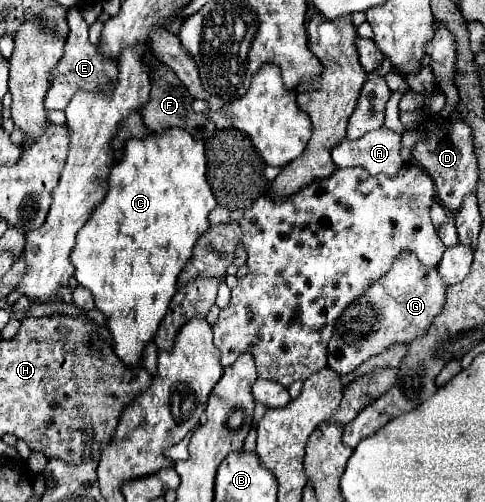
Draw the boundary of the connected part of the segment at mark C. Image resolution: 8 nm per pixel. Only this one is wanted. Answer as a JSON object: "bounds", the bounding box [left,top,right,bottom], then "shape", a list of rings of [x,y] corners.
{"bounds":[71,127,217,365],"shape":[[[171,127],[169,131],[161,131],[161,135],[147,135],[145,139],[129,139],[129,143],[125,143],[125,149],[123,149],[123,157],[121,161],[117,161],[111,171],[109,171],[109,177],[107,177],[107,193],[103,197],[103,201],[93,209],[91,217],[87,219],[87,223],[83,225],[83,229],[77,233],[77,243],[73,247],[73,253],[71,253],[71,261],[73,261],[73,267],[75,267],[75,279],[79,281],[79,285],[87,287],[93,297],[95,297],[95,305],[97,309],[105,315],[107,319],[107,327],[113,335],[113,343],[115,343],[115,353],[121,361],[125,361],[125,365],[137,365],[139,363],[139,357],[141,357],[141,351],[143,347],[155,337],[157,333],[157,327],[163,319],[163,315],[167,313],[167,307],[169,307],[169,301],[171,297],[175,295],[177,291],[177,275],[181,273],[183,265],[187,263],[187,259],[191,257],[191,251],[199,239],[199,235],[203,235],[207,229],[209,229],[209,221],[207,221],[207,215],[209,211],[217,205],[215,201],[215,195],[207,183],[207,159],[205,159],[205,147],[203,147],[203,141],[195,141],[187,131],[181,131],[179,127]]]}

